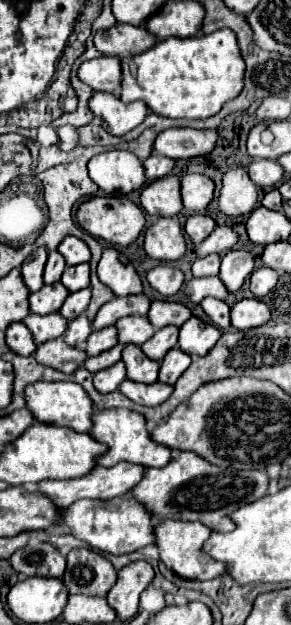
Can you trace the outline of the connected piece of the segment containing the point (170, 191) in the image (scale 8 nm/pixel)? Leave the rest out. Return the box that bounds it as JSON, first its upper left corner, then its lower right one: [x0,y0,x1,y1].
[140,174,182,216]

